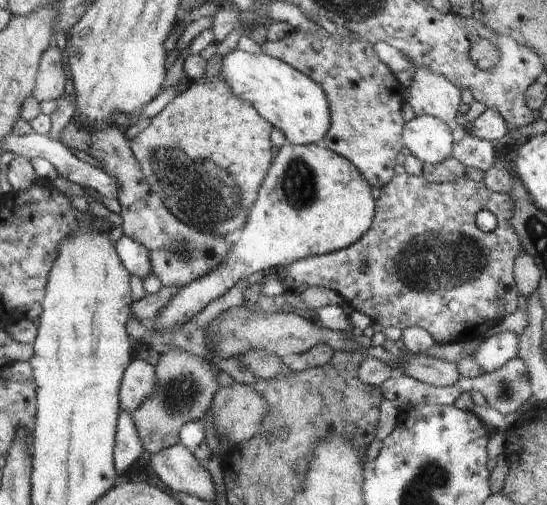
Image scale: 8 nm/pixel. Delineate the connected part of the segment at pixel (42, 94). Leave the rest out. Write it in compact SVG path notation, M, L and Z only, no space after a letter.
M52 42L40 59L36 74L36 87L32 96L38 103L59 99L66 89L66 72L60 55L61 49Z

